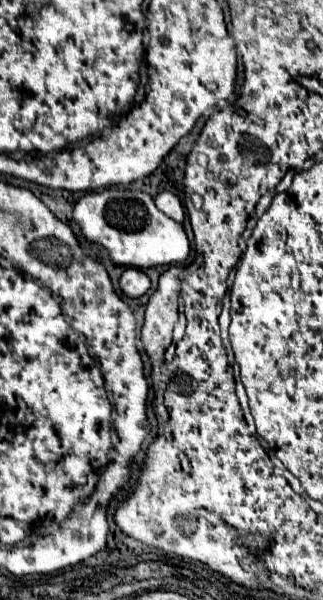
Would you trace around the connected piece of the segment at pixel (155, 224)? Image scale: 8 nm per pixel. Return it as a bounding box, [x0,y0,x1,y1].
[73,188,191,268]

